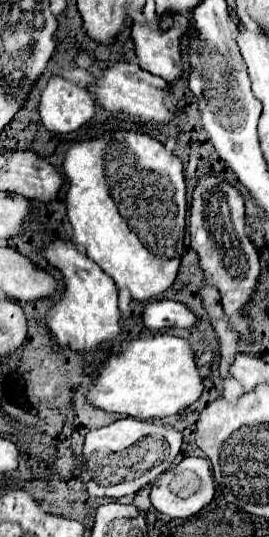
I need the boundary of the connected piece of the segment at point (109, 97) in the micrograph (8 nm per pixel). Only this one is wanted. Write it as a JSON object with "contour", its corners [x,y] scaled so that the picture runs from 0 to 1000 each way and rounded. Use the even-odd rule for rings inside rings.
{"contour":[[[297,99],[290,110],[283,110],[283,117],[290,117],[290,125],[305,125],[320,132],[342,132],[364,143],[364,151],[342,162],[327,162],[327,169],[401,207],[476,210],[476,214],[520,218],[535,225],[572,225],[587,233],[617,233],[647,218],[662,218],[677,210],[662,199],[617,199],[610,196],[610,184],[639,173],[632,158],[602,143],[572,143],[565,136],[520,128],[520,121],[498,121],[498,117],[431,117],[416,125],[401,125],[401,128],[379,128],[379,125],[364,125],[349,117],[349,106],[335,106],[320,99]]]}

